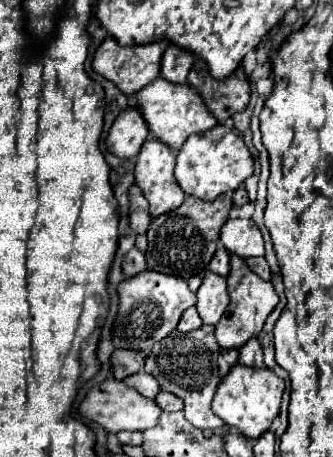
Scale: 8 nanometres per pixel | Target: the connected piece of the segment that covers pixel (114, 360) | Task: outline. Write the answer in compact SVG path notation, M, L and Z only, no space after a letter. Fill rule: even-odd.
M113 350L111 354L111 374L117 380L123 380L143 368L145 354L131 350Z

